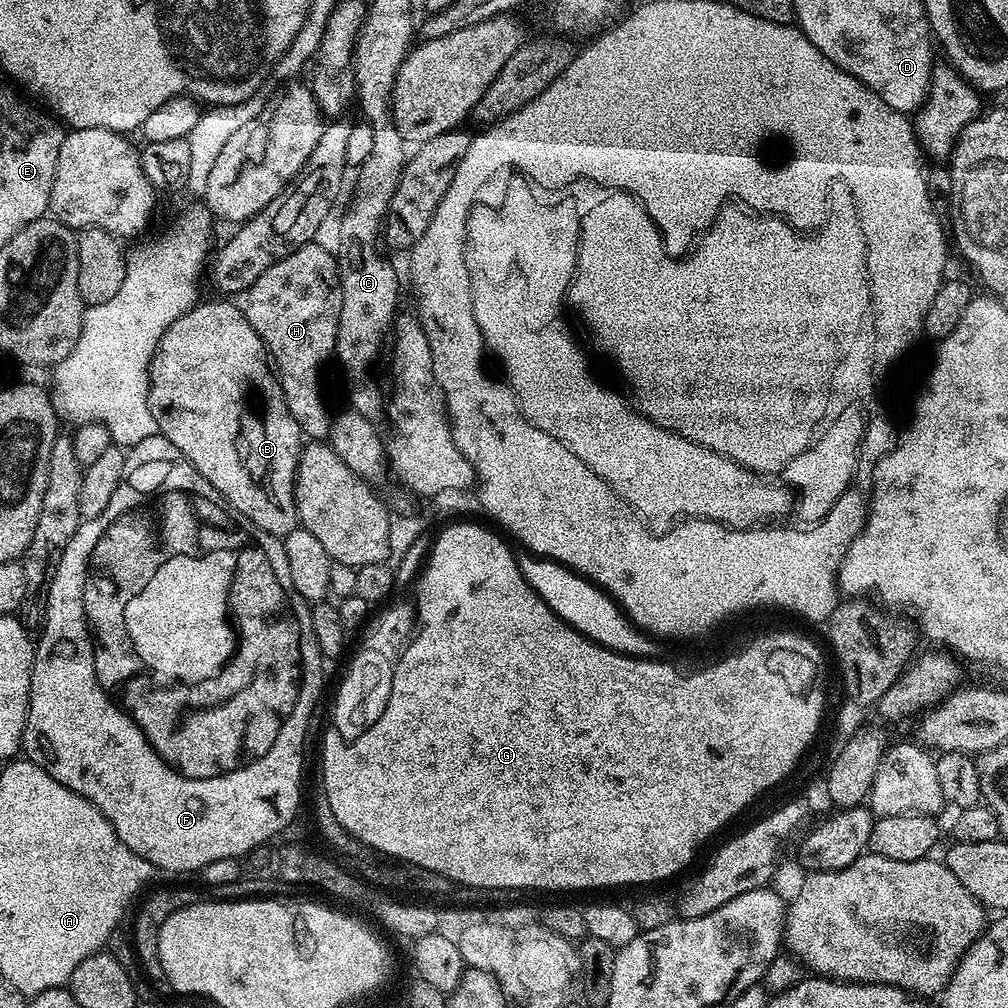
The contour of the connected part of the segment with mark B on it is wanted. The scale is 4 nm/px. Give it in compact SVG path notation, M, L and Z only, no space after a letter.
M228 298L216 299L220 300L212 300L209 304L197 303L196 307L190 309L185 316L175 320L166 330L166 334L160 335L160 347L155 349L154 359L150 365L150 383L148 384L150 414L154 414L159 435L166 437L174 446L178 446L178 450L182 450L182 454L191 462L194 470L198 470L198 474L202 474L202 478L206 478L206 482L210 482L210 486L214 486L214 490L218 490L218 494L222 494L222 498L226 498L226 502L230 502L230 506L234 506L234 510L238 510L243 516L250 518L272 536L283 538L298 524L296 465L302 451L302 443L300 444L302 433L298 422L294 422L294 414L290 414L290 410L286 406L284 395L280 389L280 381L276 379L273 369L270 367L270 357L264 350L264 344L258 338L254 326L250 326L250 322L244 316L243 307L236 305L235 308L228 301L231 299Z

